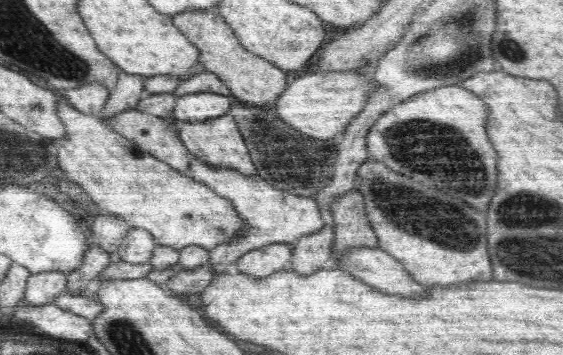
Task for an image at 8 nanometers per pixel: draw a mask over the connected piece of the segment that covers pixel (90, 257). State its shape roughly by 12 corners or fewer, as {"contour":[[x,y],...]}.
{"contour":[[89,245],[82,263],[67,273],[66,291],[95,284],[113,262],[104,249]]}

